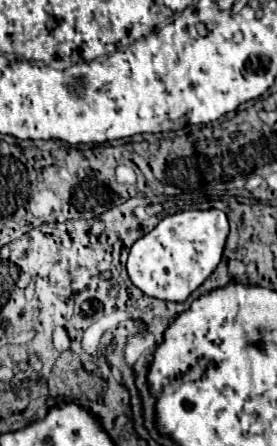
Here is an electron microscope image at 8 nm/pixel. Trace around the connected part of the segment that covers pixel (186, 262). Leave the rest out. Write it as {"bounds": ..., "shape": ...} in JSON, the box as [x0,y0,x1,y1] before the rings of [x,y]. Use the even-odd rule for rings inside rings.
{"bounds":[128,209,228,303],"shape":[[[208,209],[174,213],[132,245],[128,255],[128,275],[148,297],[184,303],[218,267],[226,237],[228,219],[224,211]]]}

